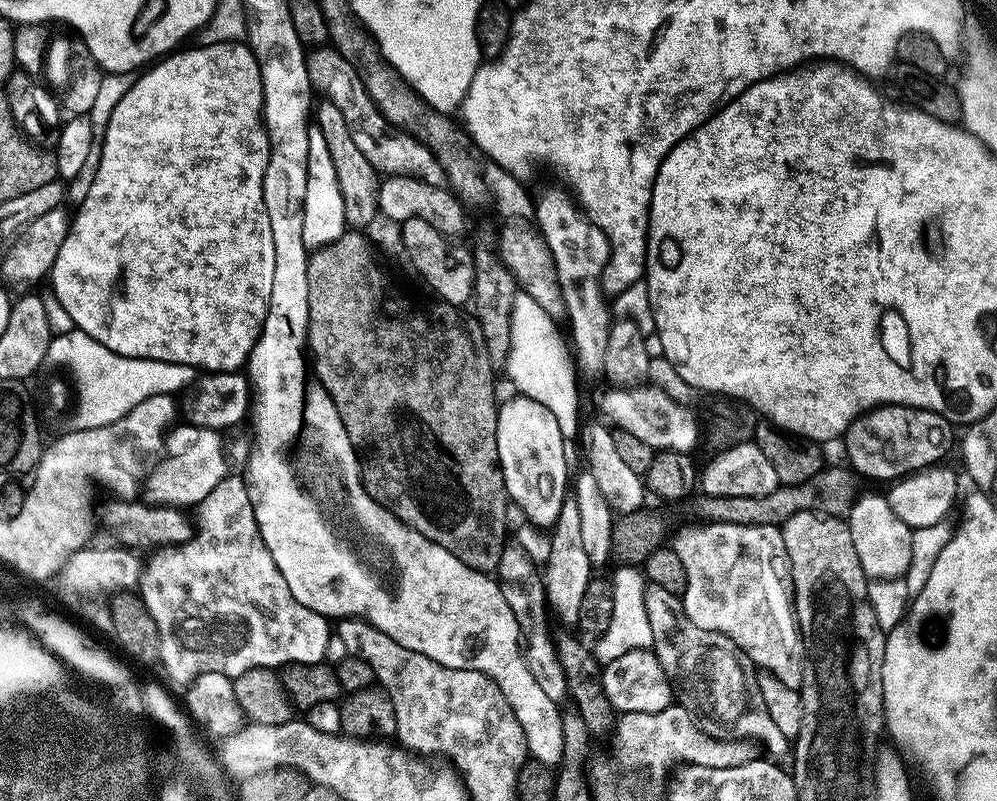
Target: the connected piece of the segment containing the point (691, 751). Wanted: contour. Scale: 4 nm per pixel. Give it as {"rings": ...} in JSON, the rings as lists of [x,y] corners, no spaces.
{"rings":[[[677,704],[665,705],[658,711],[623,712],[615,723],[612,735],[619,750],[619,755],[634,762],[643,762],[645,767],[666,768],[680,762],[692,764],[700,770],[728,768],[745,763],[750,758],[750,752],[741,741],[726,742],[712,738],[697,730],[697,723],[692,714]]]}

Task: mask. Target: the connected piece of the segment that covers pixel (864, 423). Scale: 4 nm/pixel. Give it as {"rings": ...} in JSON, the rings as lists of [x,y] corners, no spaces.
{"rings":[[[882,404],[869,408],[848,428],[842,437],[842,445],[848,451],[853,473],[861,472],[872,480],[895,482],[913,472],[939,465],[948,451],[953,451],[954,425],[949,417],[911,408],[905,404]]]}

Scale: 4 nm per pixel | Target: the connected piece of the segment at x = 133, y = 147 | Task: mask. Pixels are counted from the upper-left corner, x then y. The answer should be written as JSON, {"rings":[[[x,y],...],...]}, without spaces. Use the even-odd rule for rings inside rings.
{"rings":[[[244,42],[200,44],[195,47],[178,50],[141,71],[135,77],[130,90],[114,106],[102,128],[104,145],[100,148],[100,161],[96,164],[92,185],[89,186],[80,209],[71,217],[66,242],[62,242],[62,250],[58,250],[50,279],[52,278],[52,292],[56,295],[61,310],[76,323],[73,325],[79,331],[90,334],[90,338],[94,338],[102,346],[117,352],[119,356],[188,364],[193,370],[205,368],[205,373],[219,374],[234,372],[247,365],[248,356],[263,330],[263,322],[267,316],[274,277],[274,234],[270,230],[270,218],[264,205],[264,171],[268,165],[270,145],[263,118],[261,61],[257,60],[251,48]],[[144,100],[172,100],[172,224],[160,224],[160,212],[164,212],[164,220],[168,220],[168,208],[164,208],[164,196],[160,196],[160,180],[156,180],[156,188],[148,188],[148,180],[152,180],[152,172],[156,172],[160,164],[152,164],[152,160],[148,160],[148,152],[152,152],[152,120],[144,120]]]}

